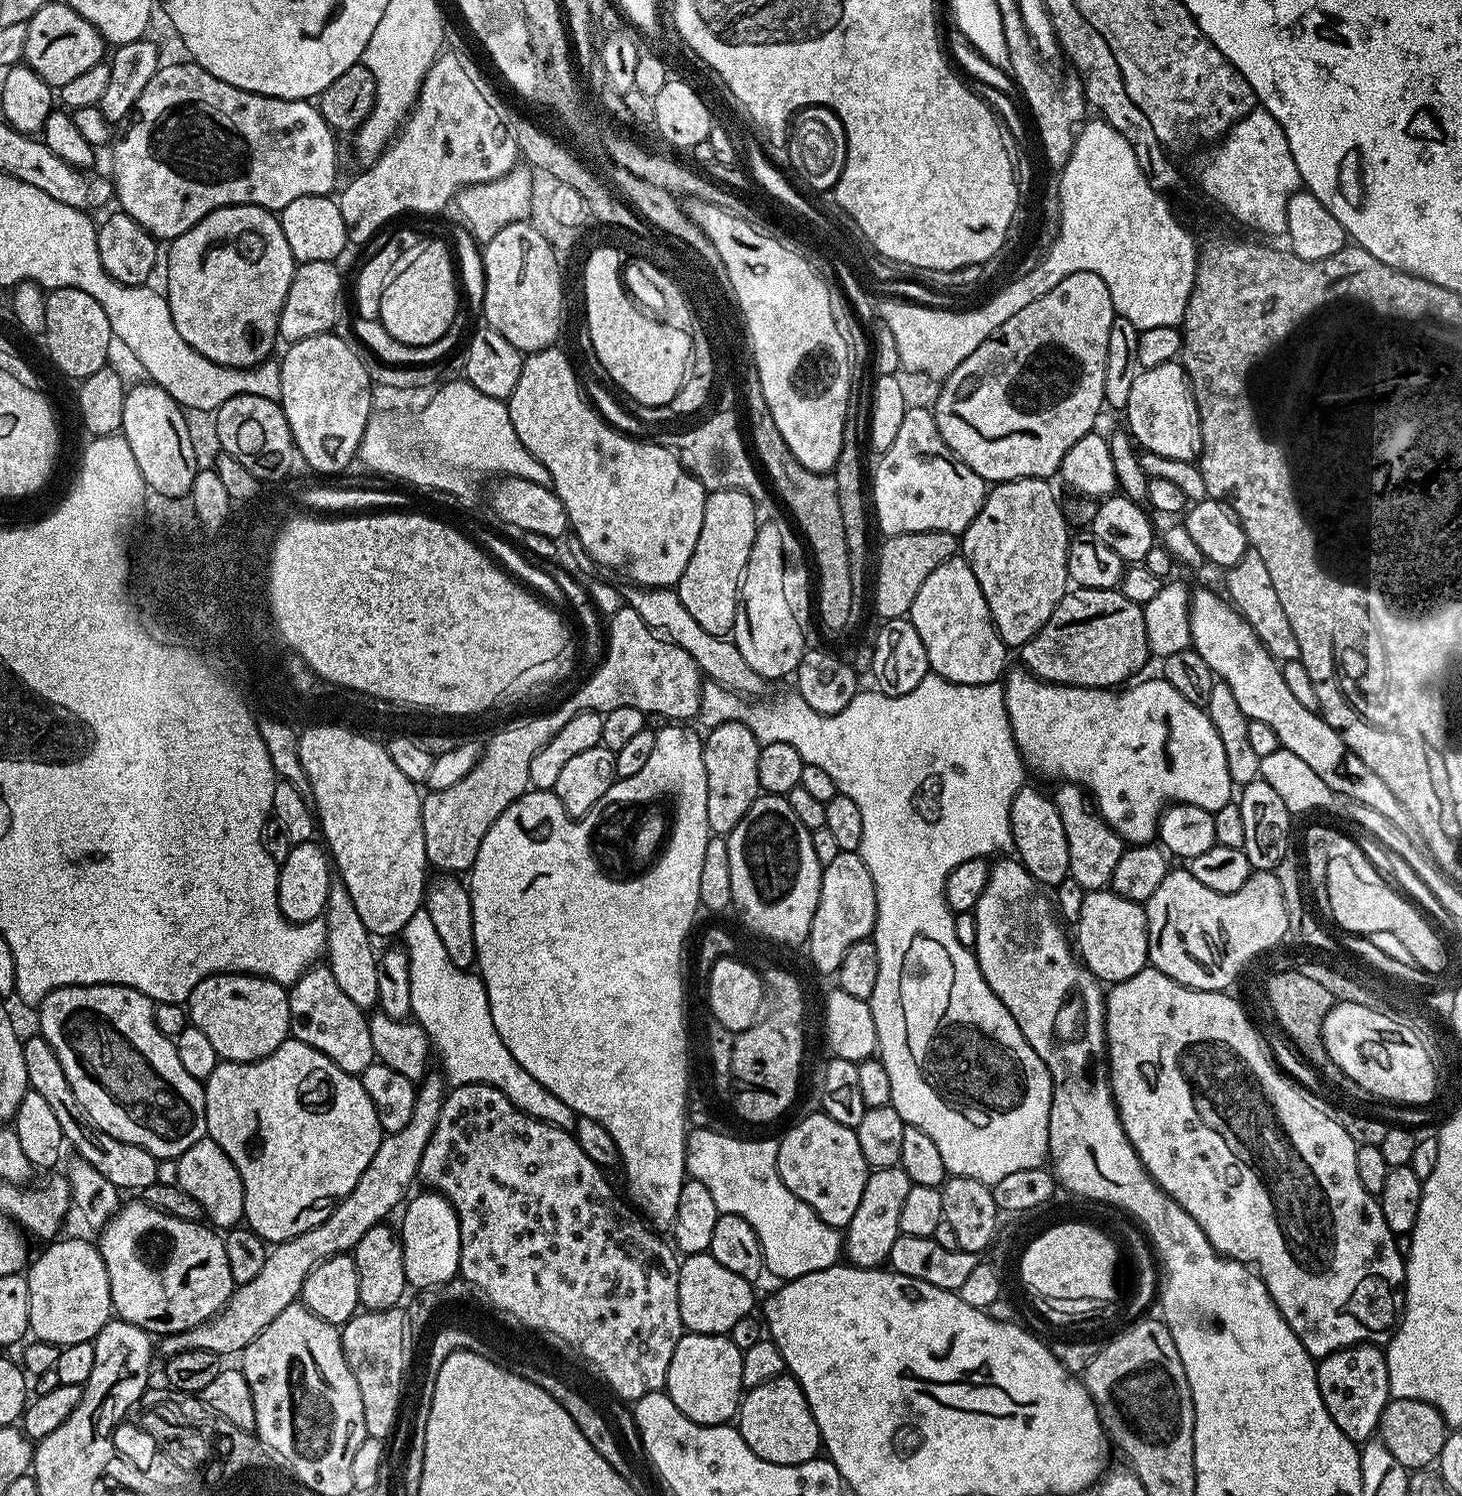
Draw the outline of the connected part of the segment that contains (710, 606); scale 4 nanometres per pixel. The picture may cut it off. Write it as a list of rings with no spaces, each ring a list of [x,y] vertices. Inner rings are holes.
[[[718,490],[708,492],[704,501],[702,534],[698,534],[698,546],[682,570],[682,578],[674,585],[678,598],[686,610],[710,634],[727,637],[735,629],[736,613],[740,607],[740,582],[744,579],[744,567],[754,546],[758,519],[758,505],[745,492]]]

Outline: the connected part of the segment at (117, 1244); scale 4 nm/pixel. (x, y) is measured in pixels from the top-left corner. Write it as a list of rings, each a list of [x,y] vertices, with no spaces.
[[[136,1198],[120,1208],[98,1237],[110,1274],[113,1313],[150,1334],[163,1338],[190,1330],[215,1316],[232,1296],[224,1236],[207,1223],[174,1218]]]

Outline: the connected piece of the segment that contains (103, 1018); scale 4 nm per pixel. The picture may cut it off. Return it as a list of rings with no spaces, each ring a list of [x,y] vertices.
[[[71,984],[65,988],[55,988],[38,1006],[40,1012],[39,1035],[44,1037],[46,1042],[58,1054],[58,1062],[62,1062],[62,1070],[66,1070],[66,1082],[70,1082],[70,1090],[74,1090],[74,1098],[86,1110],[86,1114],[92,1120],[93,1128],[100,1128],[106,1134],[118,1138],[127,1144],[133,1144],[139,1148],[145,1148],[150,1155],[162,1160],[178,1158],[194,1142],[205,1139],[208,1127],[206,1126],[206,1106],[204,1105],[204,1085],[201,1081],[194,1079],[186,1072],[182,1066],[181,1059],[178,1058],[173,1037],[163,1036],[154,1022],[154,1010],[156,1004],[147,996],[130,986],[121,984]]]

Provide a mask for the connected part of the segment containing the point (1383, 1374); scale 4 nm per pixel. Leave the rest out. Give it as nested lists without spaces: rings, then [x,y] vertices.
[[[1355,1344],[1349,1348],[1339,1348],[1323,1357],[1316,1365],[1318,1390],[1330,1418],[1346,1434],[1346,1438],[1357,1442],[1373,1439],[1380,1427],[1382,1410],[1388,1405],[1388,1358],[1383,1347],[1375,1344]]]

